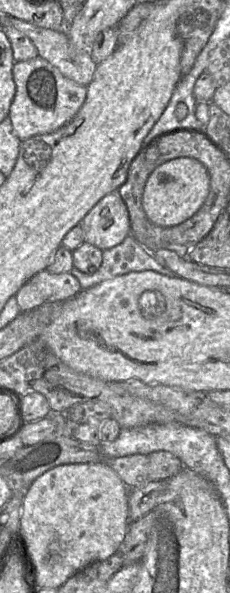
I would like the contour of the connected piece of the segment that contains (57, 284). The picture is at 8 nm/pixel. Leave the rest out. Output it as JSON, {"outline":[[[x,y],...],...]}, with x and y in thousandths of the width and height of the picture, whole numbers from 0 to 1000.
{"outline":[[[196,454],[113,476],[74,492],[70,503],[96,528],[200,511],[287,508],[352,489],[343,474],[313,462],[235,462]]]}

